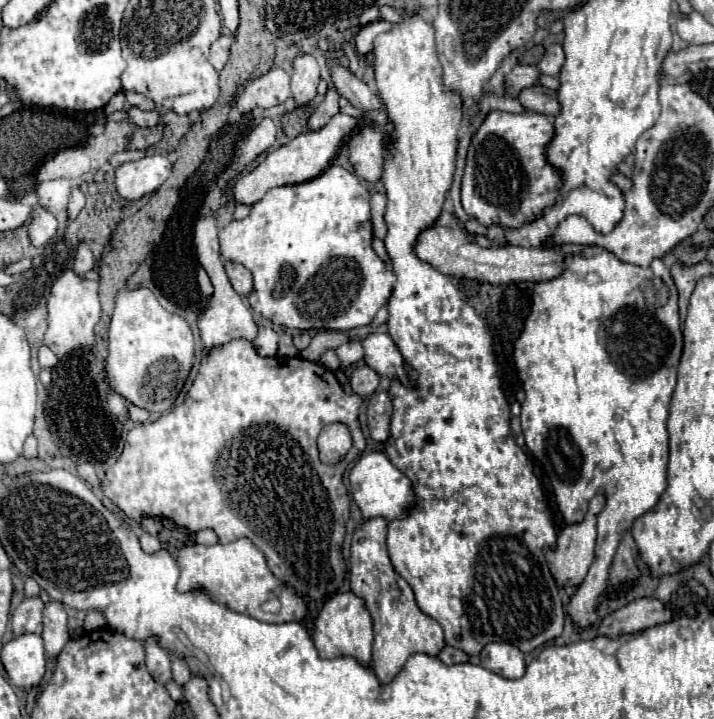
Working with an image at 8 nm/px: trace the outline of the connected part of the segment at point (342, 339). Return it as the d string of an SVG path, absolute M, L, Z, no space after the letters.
M321 331L313 337L311 345L307 349L301 351L301 357L303 359L309 359L309 361L317 361L327 349L337 349L339 345L347 343L351 337L343 331Z

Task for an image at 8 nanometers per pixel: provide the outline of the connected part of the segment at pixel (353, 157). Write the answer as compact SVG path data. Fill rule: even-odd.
M373 125L359 127L349 139L349 163L353 165L355 173L375 183L383 173L383 135Z

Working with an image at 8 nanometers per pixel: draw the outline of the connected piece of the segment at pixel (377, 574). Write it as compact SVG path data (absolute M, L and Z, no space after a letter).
M381 517L363 521L361 527L353 533L351 541L349 573L351 591L365 599L367 609L373 617L373 671L381 679L381 683L389 683L405 665L409 655L427 653L437 655L443 645L443 629L441 625L425 615L413 597L413 589L409 583L395 571L387 553L387 521Z

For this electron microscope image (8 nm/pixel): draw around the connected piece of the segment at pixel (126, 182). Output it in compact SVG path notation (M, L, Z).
M147 155L137 161L129 161L117 167L115 187L117 193L129 201L155 193L169 177L173 163L165 155Z

